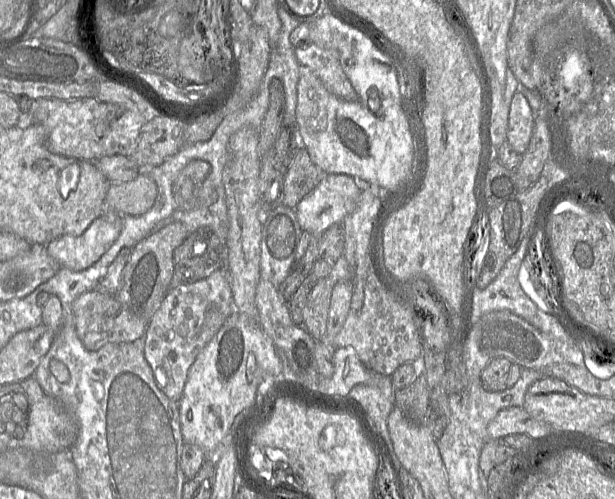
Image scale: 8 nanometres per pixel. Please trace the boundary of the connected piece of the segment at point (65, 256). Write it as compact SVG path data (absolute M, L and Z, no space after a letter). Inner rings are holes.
M105 212L82 235L60 236L52 240L46 250L61 268L86 270L111 248L122 230L122 223L122 215Z

